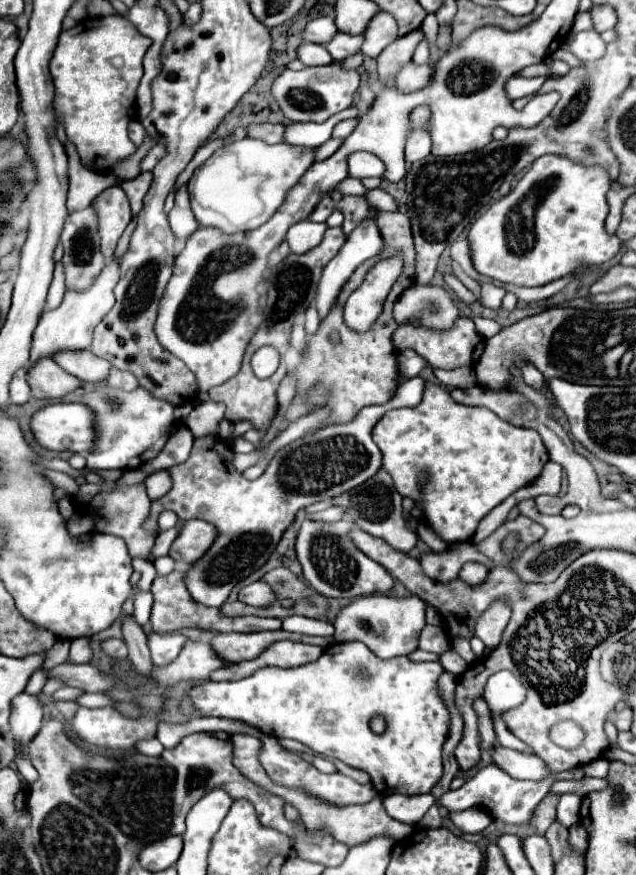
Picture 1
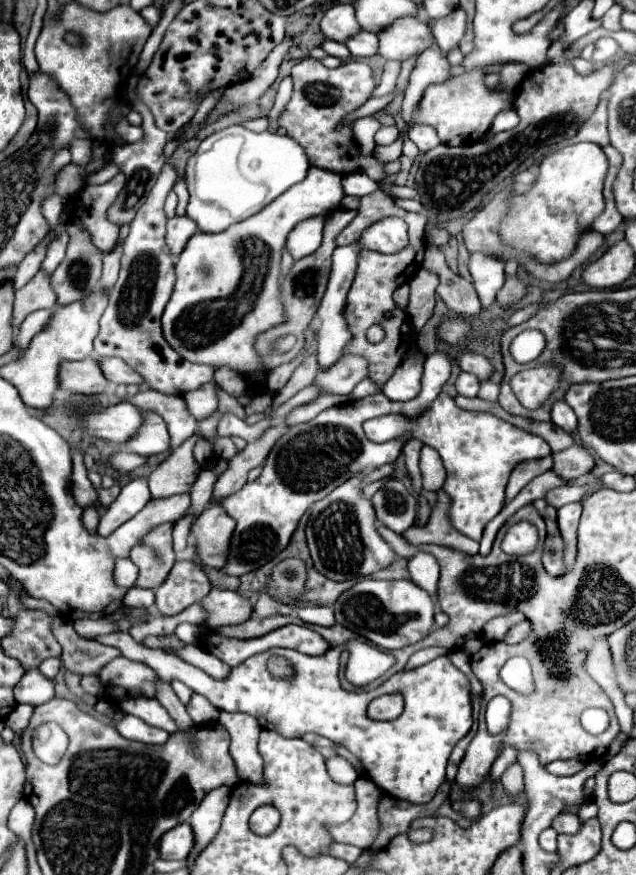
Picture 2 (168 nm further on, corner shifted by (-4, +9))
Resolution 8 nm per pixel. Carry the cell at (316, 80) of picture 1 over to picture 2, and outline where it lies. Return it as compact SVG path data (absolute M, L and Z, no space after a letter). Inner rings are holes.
M306 57L292 67L292 83L294 93L280 117L280 127L286 127L288 135L294 137L298 143L302 143L302 147L310 157L310 163L340 175L360 171L372 177L374 181L382 181L386 177L382 171L384 165L374 157L362 157L360 147L356 145L356 141L352 141L354 137L350 125L336 131L344 115L360 107L372 95L372 89L376 87L372 79L372 69L366 63L352 59L344 61L336 69L328 69L318 59Z

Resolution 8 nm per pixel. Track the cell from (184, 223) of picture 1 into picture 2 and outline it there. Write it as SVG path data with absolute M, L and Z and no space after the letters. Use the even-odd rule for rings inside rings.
M176 215L176 217L168 219L166 229L168 229L166 243L168 243L170 251L172 251L172 255L180 255L186 241L198 231L196 223L188 215Z

